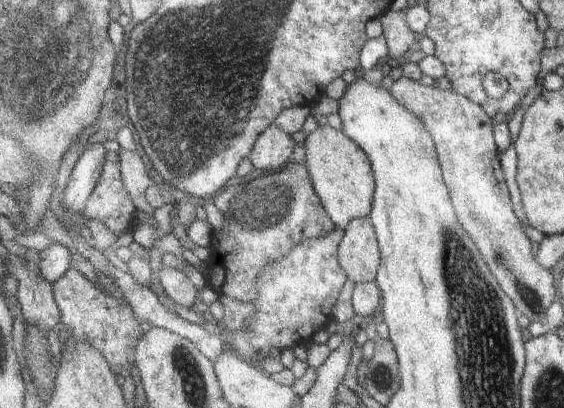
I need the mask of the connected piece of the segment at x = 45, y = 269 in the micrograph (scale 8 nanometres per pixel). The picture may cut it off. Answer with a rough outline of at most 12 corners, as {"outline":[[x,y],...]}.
{"outline":[[72,244],[41,251],[40,272],[50,284],[72,269]]}

